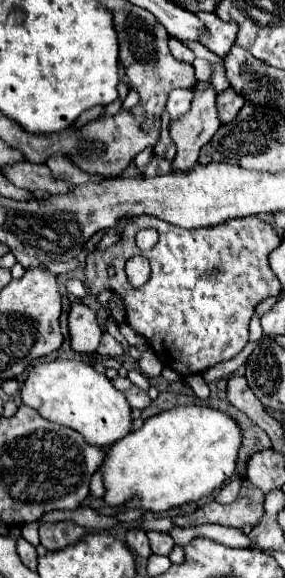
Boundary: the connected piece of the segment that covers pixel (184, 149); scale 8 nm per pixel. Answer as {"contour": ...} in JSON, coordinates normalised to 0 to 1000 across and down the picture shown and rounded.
{"contour":[[[733,144],[719,154],[684,157],[670,192],[593,216],[600,237],[621,251],[621,268],[600,279],[607,299],[656,299],[698,272],[698,258],[754,234],[775,220],[761,202],[761,157]]]}

